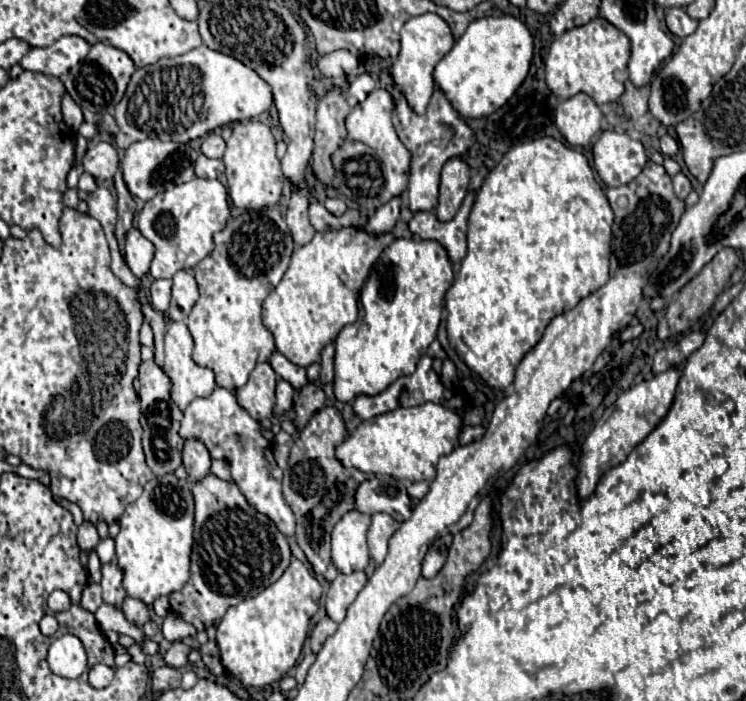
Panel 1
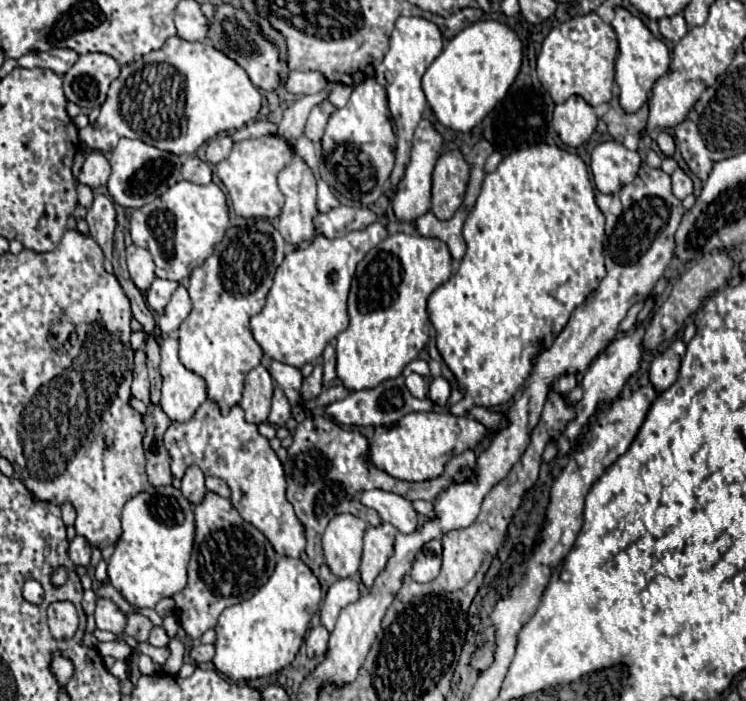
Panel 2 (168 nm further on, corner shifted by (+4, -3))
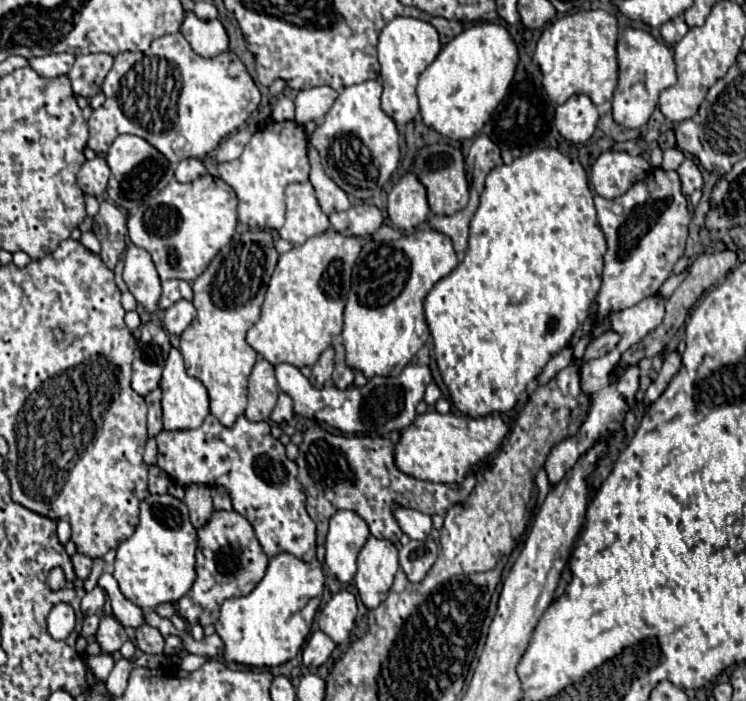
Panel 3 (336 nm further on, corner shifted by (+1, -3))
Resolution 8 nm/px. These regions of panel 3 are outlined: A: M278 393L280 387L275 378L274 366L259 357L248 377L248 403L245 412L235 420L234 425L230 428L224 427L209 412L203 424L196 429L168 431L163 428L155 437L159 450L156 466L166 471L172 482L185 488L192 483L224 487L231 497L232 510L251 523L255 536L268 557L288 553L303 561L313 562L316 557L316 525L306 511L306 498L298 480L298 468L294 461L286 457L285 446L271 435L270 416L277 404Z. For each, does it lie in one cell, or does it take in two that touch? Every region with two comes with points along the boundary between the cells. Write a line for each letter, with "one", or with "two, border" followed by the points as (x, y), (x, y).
A: two, border (244, 413), (251, 420), (267, 421), (270, 423)

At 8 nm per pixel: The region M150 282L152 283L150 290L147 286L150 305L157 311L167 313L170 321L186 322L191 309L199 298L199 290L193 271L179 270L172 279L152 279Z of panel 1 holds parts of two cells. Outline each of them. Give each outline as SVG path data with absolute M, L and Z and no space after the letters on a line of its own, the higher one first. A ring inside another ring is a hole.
M179 270L172 277L172 296L167 315L170 321L186 322L196 301L199 290L193 271Z
M152 279L150 282L150 290L147 286L150 305L157 311L167 313L172 296L172 279Z

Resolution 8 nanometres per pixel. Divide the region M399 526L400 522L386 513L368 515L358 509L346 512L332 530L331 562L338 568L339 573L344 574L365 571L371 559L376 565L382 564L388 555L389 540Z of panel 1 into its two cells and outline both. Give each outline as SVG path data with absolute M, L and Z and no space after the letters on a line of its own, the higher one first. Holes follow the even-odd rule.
M353 509L334 526L331 534L331 562L339 573L365 571L371 557L367 546L367 530L371 515Z
M379 512L371 515L371 524L367 530L367 546L376 565L384 562L388 555L389 540L399 526L400 522L389 514Z

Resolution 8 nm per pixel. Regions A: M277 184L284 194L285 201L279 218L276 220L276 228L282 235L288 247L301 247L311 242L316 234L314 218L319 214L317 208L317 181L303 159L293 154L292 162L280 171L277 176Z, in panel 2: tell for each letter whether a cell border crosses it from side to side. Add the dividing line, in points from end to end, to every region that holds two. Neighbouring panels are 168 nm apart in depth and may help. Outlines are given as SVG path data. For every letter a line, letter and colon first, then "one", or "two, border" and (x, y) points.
A: one

